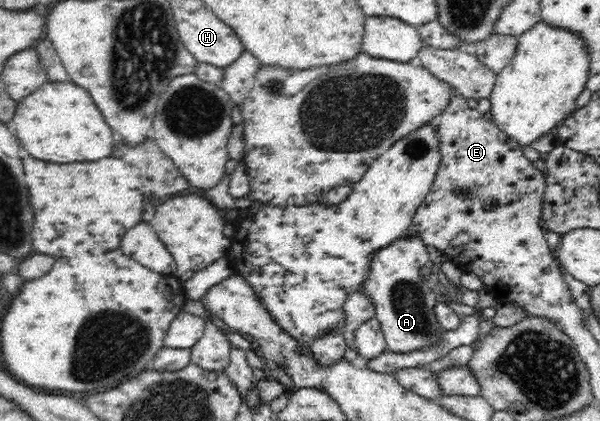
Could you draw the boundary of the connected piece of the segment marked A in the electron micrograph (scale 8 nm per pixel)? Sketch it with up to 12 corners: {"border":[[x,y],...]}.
{"border":[[416,235],[371,253],[359,291],[391,351],[441,339]]}

